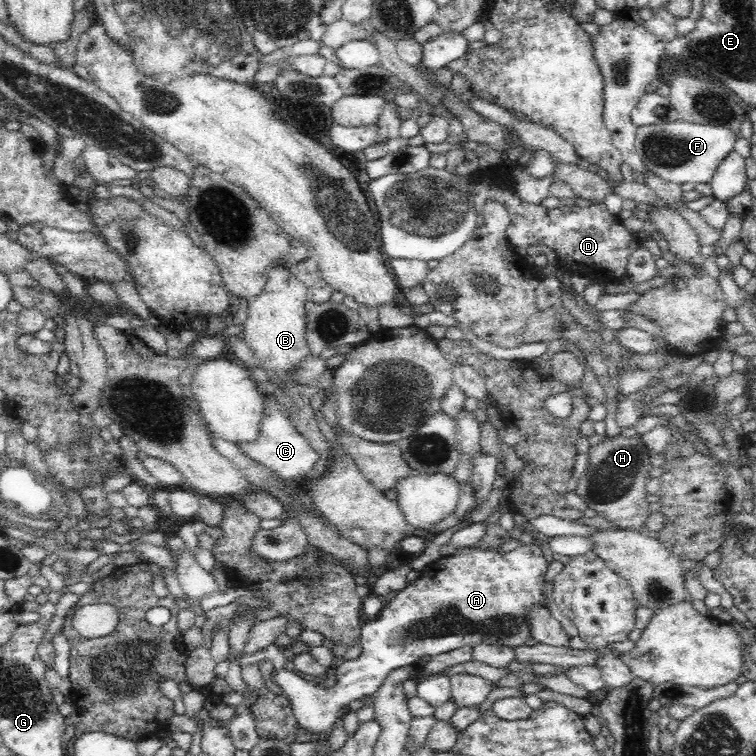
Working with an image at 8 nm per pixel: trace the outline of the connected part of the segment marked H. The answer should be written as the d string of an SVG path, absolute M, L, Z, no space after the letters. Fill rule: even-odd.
M636 433L635 436L627 438L623 435L616 435L608 441L604 440L598 445L591 446L591 449L587 453L589 456L589 465L585 474L579 479L575 492L579 494L587 503L588 507L598 511L598 514L612 522L614 526L619 526L621 529L646 531L644 524L648 520L648 515L651 514L648 511L650 502L646 499L649 495L649 483L648 472L654 468L654 459L650 456L650 451L644 445L641 435Z

